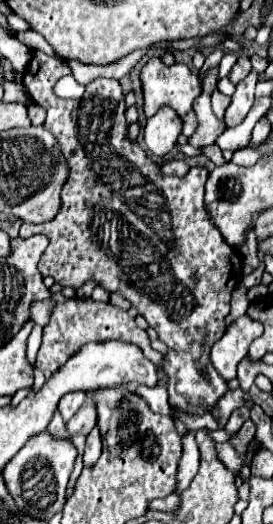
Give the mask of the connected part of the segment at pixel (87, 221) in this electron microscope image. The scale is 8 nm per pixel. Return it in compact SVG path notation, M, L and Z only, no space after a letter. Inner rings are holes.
M32 51L32 59L24 73L24 85L34 103L46 109L48 117L44 127L56 135L58 145L68 159L70 177L62 189L62 207L58 215L48 223L24 223L20 237L32 237L42 233L50 239L46 251L40 257L38 269L42 277L54 277L64 287L78 289L84 281L96 279L110 293L122 293L156 329L158 339L168 345L168 355L160 371L168 377L166 389L170 405L190 413L204 415L216 407L218 399L228 391L228 383L220 377L210 361L212 345L224 335L224 319L230 313L230 295L242 277L242 259L236 249L228 247L218 227L206 215L204 207L204 183L208 171L204 167L192 167L186 177L166 177L160 165L156 165L146 151L128 139L128 121L124 117L126 103L122 87L116 79L96 79L86 85L80 99L60 99L54 95L54 83L72 73L66 61L48 57L46 53ZM186 287L194 295L198 307L186 307Z

